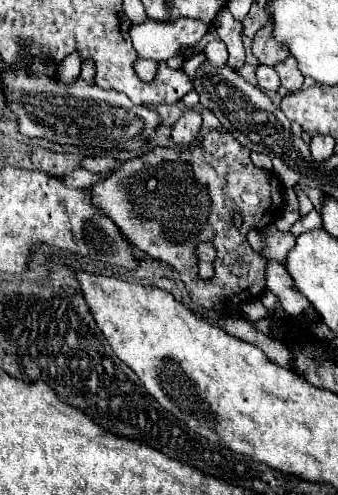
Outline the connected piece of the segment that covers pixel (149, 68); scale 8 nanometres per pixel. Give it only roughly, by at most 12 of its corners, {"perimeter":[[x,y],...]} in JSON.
{"perimeter":[[136,60],[140,78],[152,82],[158,74],[158,64],[154,60]]}

